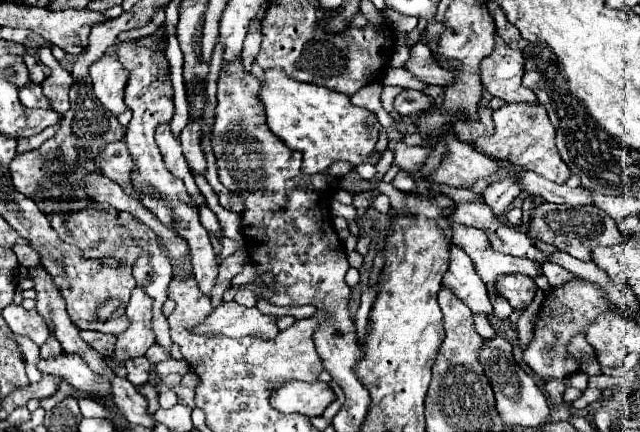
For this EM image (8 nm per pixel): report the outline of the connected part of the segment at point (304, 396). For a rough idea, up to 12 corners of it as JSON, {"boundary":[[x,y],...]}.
{"boundary":[[290,380],[272,390],[284,414],[322,416],[336,396],[326,382]]}

